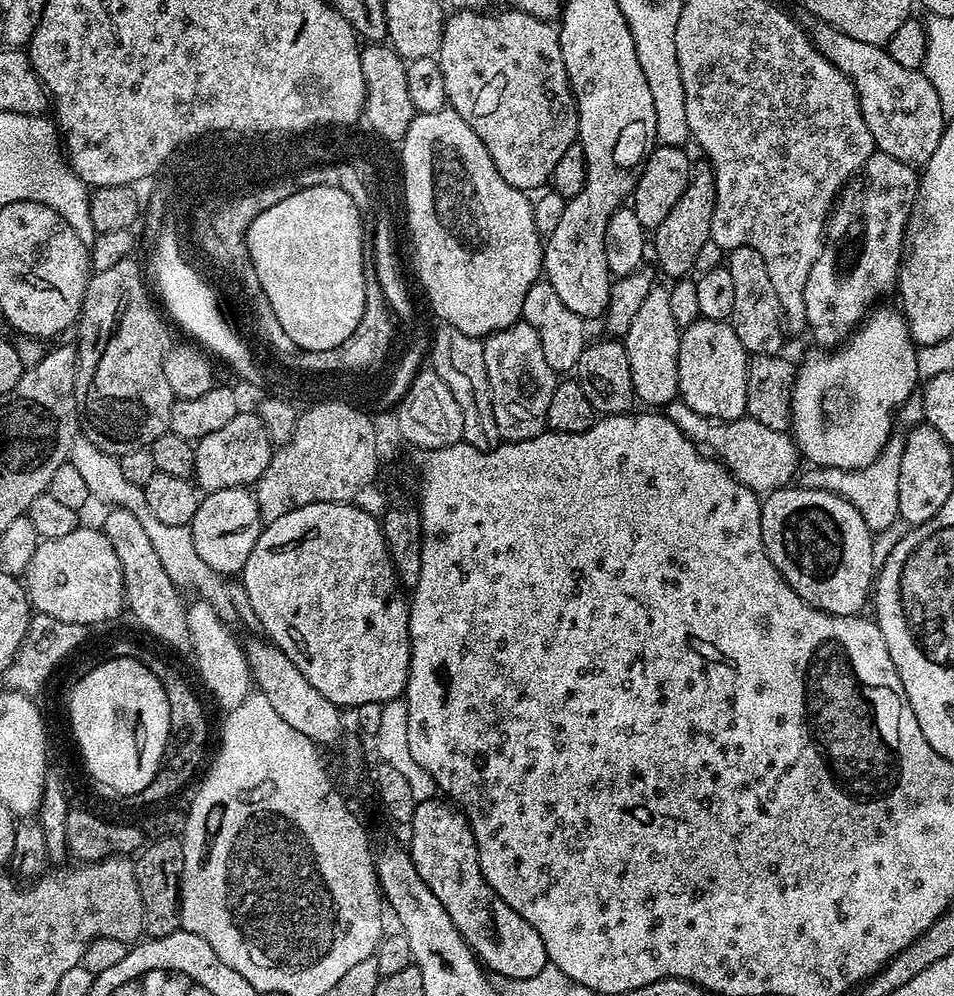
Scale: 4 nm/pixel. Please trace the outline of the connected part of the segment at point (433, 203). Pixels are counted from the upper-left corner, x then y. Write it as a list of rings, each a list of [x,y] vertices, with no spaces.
[[[451,106],[440,108],[434,113],[419,113],[413,115],[410,130],[406,130],[405,149],[398,154],[398,161],[407,165],[408,205],[411,208],[412,228],[415,229],[417,240],[416,253],[420,256],[421,270],[424,272],[424,283],[432,291],[426,300],[427,306],[432,307],[434,315],[440,322],[462,330],[462,334],[470,334],[477,338],[487,338],[498,330],[506,330],[511,324],[517,323],[522,317],[522,302],[526,300],[526,290],[534,286],[541,279],[544,266],[544,244],[539,231],[534,226],[532,213],[533,201],[523,192],[519,192],[494,166],[494,158],[486,150],[482,138],[470,130],[470,126]]]

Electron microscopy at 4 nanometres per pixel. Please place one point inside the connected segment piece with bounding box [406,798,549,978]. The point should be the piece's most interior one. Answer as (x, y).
(442, 847)

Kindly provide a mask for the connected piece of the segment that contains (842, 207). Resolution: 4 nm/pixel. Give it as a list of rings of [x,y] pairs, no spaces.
[[[876,150],[873,151],[872,157],[865,162],[864,167],[859,173],[852,177],[847,184],[844,185],[829,217],[828,227],[824,229],[824,248],[818,254],[818,258],[810,266],[810,274],[806,278],[806,318],[804,323],[807,331],[812,331],[812,336],[821,345],[824,350],[832,350],[844,343],[857,328],[860,327],[865,316],[868,315],[870,309],[877,303],[879,296],[884,296],[888,291],[897,287],[900,278],[900,261],[904,250],[904,231],[908,225],[908,216],[912,212],[912,203],[916,200],[916,192],[920,189],[920,178],[917,169],[906,162],[898,162],[898,158],[890,158],[890,154]]]

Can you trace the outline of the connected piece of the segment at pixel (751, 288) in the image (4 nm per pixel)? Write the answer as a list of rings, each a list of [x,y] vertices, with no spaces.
[[[738,246],[727,253],[726,267],[730,278],[734,281],[734,310],[730,323],[734,334],[738,334],[738,342],[742,342],[742,346],[749,354],[777,355],[784,344],[786,332],[782,327],[778,296],[774,294],[766,262],[762,262],[762,254],[758,254],[758,250],[750,246]]]

